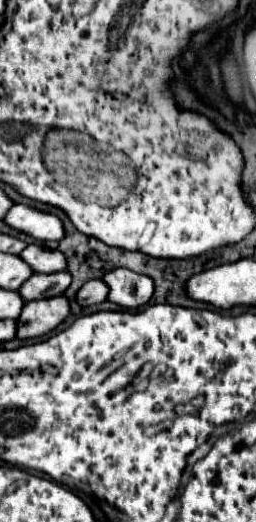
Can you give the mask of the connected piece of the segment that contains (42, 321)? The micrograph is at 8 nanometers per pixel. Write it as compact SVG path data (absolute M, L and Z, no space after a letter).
M54 296L46 300L26 302L22 314L18 316L18 338L36 338L44 336L62 324L70 314L68 298Z

